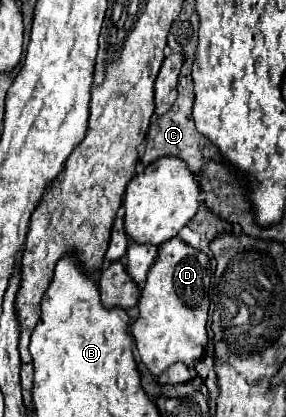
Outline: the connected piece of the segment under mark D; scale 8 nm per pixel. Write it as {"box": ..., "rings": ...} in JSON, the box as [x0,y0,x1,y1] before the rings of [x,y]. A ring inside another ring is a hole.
{"box":[132,236,210,384],"rings":[[[178,236],[158,246],[158,260],[150,266],[146,282],[142,286],[142,294],[138,300],[138,318],[132,324],[132,336],[136,342],[136,350],[144,366],[154,374],[160,376],[160,382],[168,384],[184,384],[190,380],[190,372],[186,368],[194,366],[198,358],[204,354],[204,344],[208,342],[206,322],[208,322],[208,288],[210,288],[210,270],[208,270],[208,256]]]}

